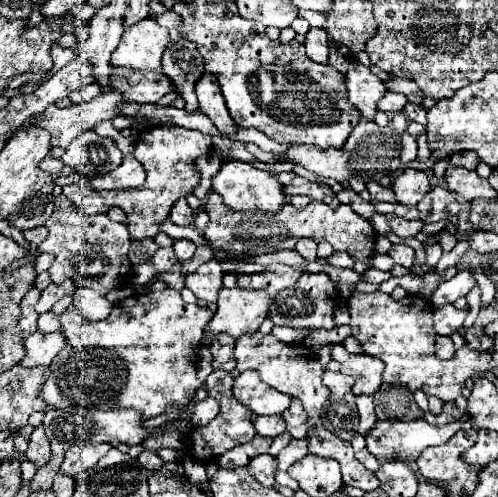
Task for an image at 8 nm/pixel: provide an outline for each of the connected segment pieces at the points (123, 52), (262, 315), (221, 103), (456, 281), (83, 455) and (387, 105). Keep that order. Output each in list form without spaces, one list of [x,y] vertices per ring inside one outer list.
[[[152,17],[126,27],[120,45],[112,53],[112,65],[124,65],[144,71],[162,71],[162,55],[170,37]]]
[[[222,287],[216,303],[218,311],[208,323],[208,329],[214,333],[228,333],[232,337],[258,331],[270,311],[270,295],[258,289]]]
[[[204,73],[200,77],[196,95],[200,101],[200,111],[212,119],[212,123],[218,127],[218,131],[224,137],[230,137],[230,127],[234,127],[236,123],[232,121],[232,117],[226,109],[226,101],[222,97],[220,85],[218,85],[218,81],[214,81],[212,73]]]
[[[458,271],[452,279],[438,285],[438,289],[432,295],[432,305],[436,309],[444,307],[446,303],[454,303],[460,297],[466,297],[476,285],[476,279],[470,271]]]
[[[78,443],[72,445],[66,455],[64,455],[64,463],[62,463],[62,471],[68,475],[78,475],[90,467],[94,467],[98,463],[100,457],[104,457],[108,451],[112,449],[110,443]]]
[[[386,93],[380,101],[378,101],[378,109],[386,111],[386,113],[402,113],[404,105],[408,103],[408,99],[404,95],[396,95],[396,93]]]

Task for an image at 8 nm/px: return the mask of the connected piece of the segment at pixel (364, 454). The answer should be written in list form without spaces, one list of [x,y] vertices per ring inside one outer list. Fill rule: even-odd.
[[[368,449],[358,451],[358,453],[356,453],[356,459],[358,459],[358,461],[360,461],[364,467],[368,467],[370,471],[376,471],[376,469],[380,467],[380,461],[378,461],[378,459],[376,459],[376,457],[374,457],[374,455],[368,451]]]

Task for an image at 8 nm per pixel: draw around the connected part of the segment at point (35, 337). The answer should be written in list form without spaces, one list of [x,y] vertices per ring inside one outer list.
[[[60,331],[56,333],[32,333],[26,341],[24,341],[24,349],[26,349],[26,355],[22,357],[20,365],[22,367],[48,367],[52,363],[52,359],[64,349],[66,341],[62,337]]]

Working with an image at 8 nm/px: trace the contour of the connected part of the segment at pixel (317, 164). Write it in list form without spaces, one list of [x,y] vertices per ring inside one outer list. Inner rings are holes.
[[[360,119],[342,149],[334,149],[334,147],[320,149],[318,145],[292,145],[282,155],[280,163],[292,163],[296,167],[304,167],[308,171],[314,171],[320,177],[328,177],[328,179],[334,179],[338,183],[348,181],[352,177],[358,177],[358,179],[362,179],[366,183],[370,179],[380,181],[382,177],[396,171],[396,167],[400,163],[398,157],[400,157],[400,137],[390,133],[386,127],[378,127],[374,121]],[[312,163],[314,163],[314,167],[312,167]]]

